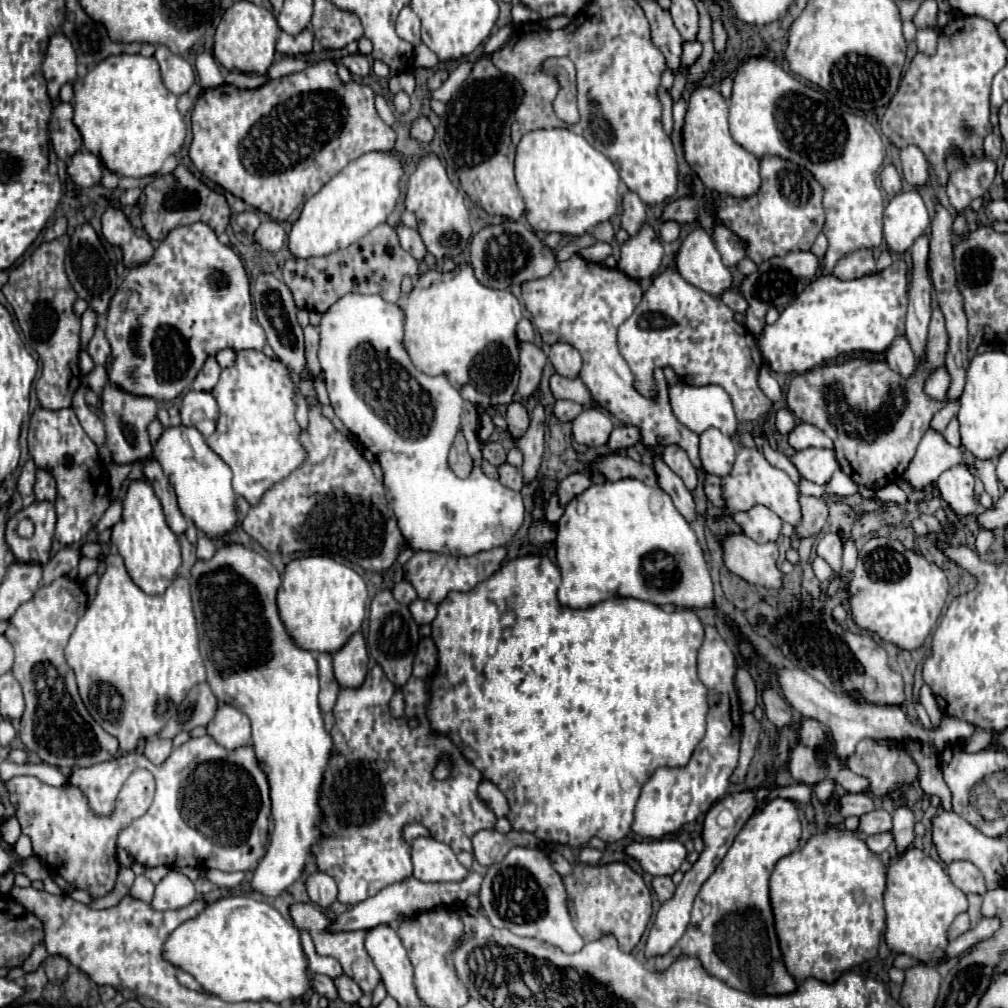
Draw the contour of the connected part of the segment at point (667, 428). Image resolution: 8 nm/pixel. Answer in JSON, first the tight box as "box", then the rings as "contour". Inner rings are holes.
{"box":[522,254,700,468],"contour":[[[578,254],[560,262],[550,276],[522,284],[522,300],[526,304],[526,310],[532,314],[542,340],[548,346],[566,342],[580,352],[584,360],[580,380],[590,390],[592,400],[600,408],[614,414],[622,424],[638,426],[642,430],[644,446],[664,448],[668,444],[678,444],[688,452],[692,464],[700,468],[698,434],[680,424],[672,414],[668,400],[668,382],[662,370],[654,370],[654,378],[658,382],[658,398],[644,398],[634,390],[634,376],[628,368],[628,362],[618,352],[618,326],[634,312],[634,308],[640,304],[640,298],[642,290],[634,278],[626,276],[620,270],[602,268]]]}

